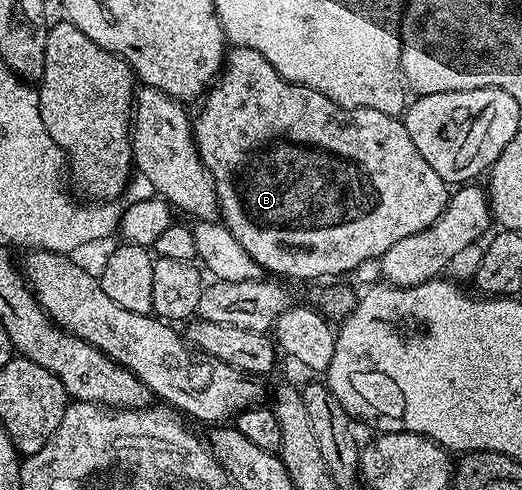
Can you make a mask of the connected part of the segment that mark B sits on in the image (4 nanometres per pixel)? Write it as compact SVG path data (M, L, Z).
M234 47L227 52L222 72L218 80L210 86L202 103L198 118L195 116L192 121L194 142L202 165L210 172L216 187L220 220L228 227L228 231L232 231L240 247L244 247L244 251L248 251L248 255L256 259L259 267L275 278L299 277L302 281L310 281L313 277L341 278L338 277L341 273L350 273L357 265L362 265L373 257L374 260L380 259L384 251L392 247L392 243L400 243L400 239L408 239L408 235L416 235L424 231L424 227L432 227L432 223L440 219L447 203L450 202L451 190L448 188L447 181L440 179L440 175L436 175L436 171L428 167L424 155L416 151L416 143L412 143L412 135L408 135L405 124L399 118L384 115L384 111L340 107L332 103L328 95L320 95L320 91L312 91L312 87L304 87L284 80L272 67L272 63L264 59L264 55L248 47Z

